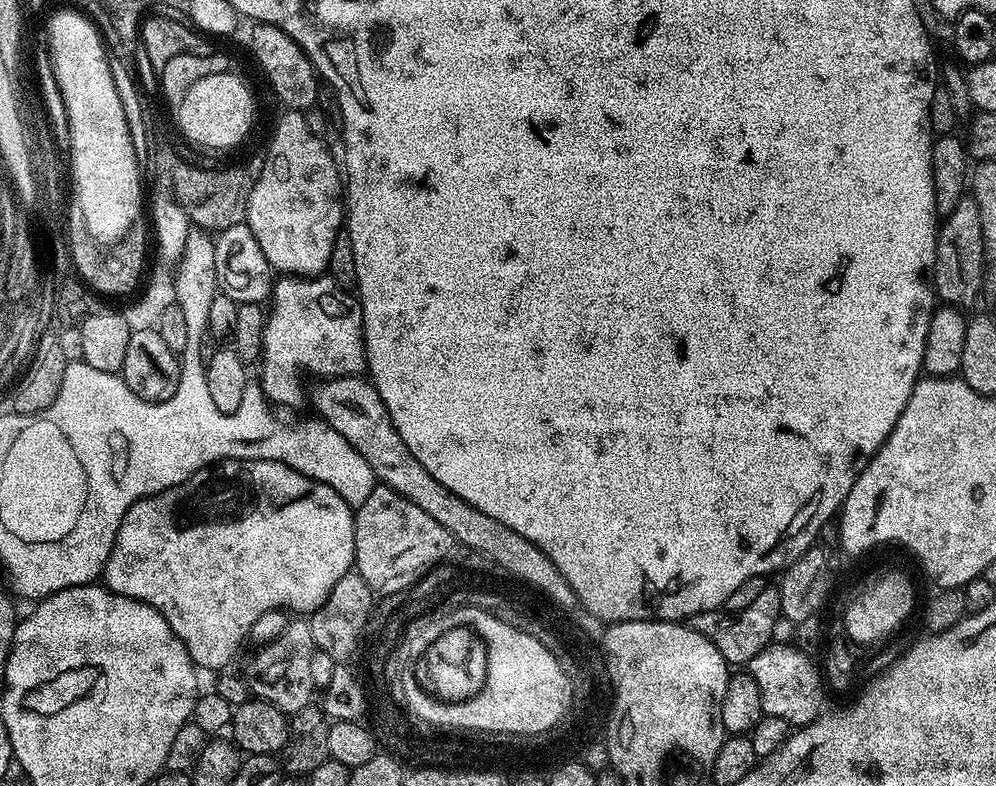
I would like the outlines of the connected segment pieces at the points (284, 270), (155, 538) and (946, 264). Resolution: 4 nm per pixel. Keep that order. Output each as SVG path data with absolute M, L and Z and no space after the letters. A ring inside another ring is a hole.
M288 110L276 124L264 169L250 190L246 222L277 273L316 277L327 273L334 238L346 224L346 188L338 160L306 126L304 112Z
M221 460L220 463L204 468L196 472L185 484L179 484L176 488L168 488L159 492L157 496L147 496L146 499L138 501L122 518L122 526L116 535L114 550L104 567L103 583L111 590L123 596L129 596L135 600L141 600L152 604L154 610L166 618L170 630L178 634L178 638L186 646L193 664L197 669L216 668L223 670L233 663L236 651L240 643L251 633L254 622L266 610L275 608L291 608L298 614L311 614L321 608L334 586L338 586L338 578L342 578L347 572L353 571L356 562L356 551L354 550L354 515L353 505L342 499L328 484L317 480L306 478L298 474L290 466L286 466L277 460Z
M961 199L948 217L943 219L937 231L935 266L930 273L933 291L937 297L951 307L967 310L978 302L978 280L980 280L980 220L976 206Z

